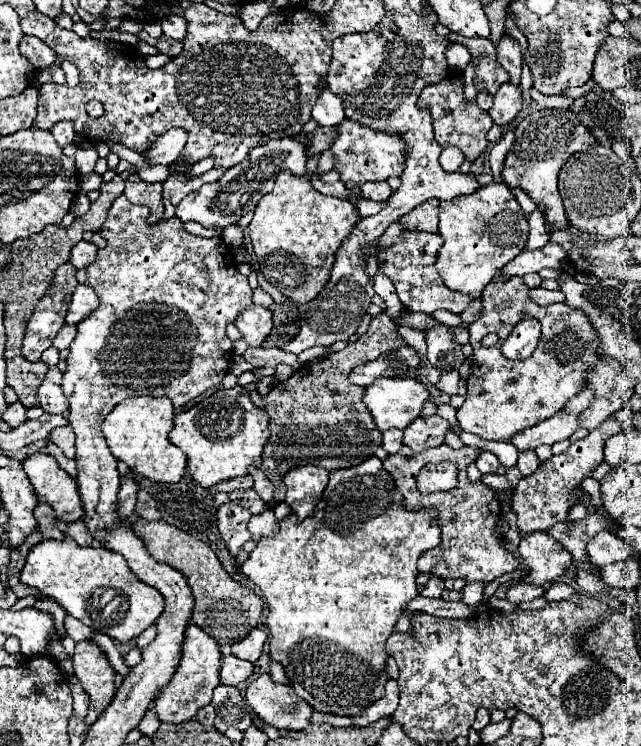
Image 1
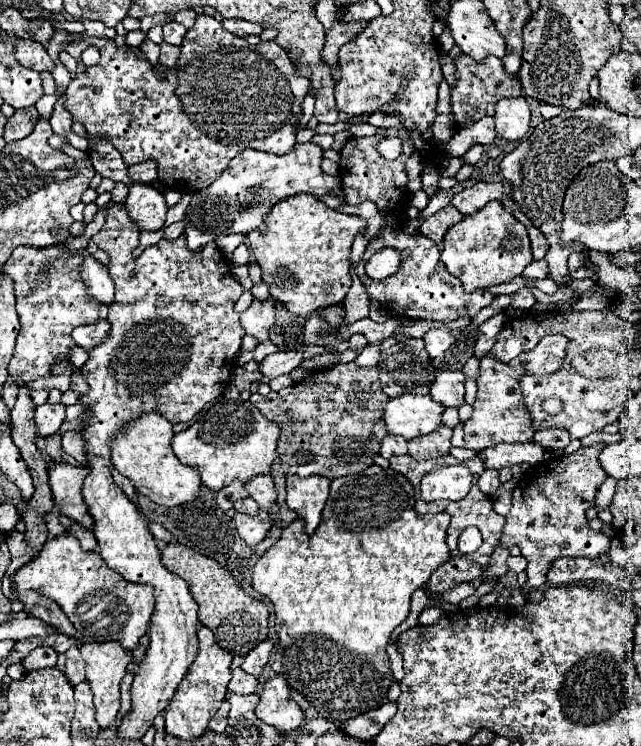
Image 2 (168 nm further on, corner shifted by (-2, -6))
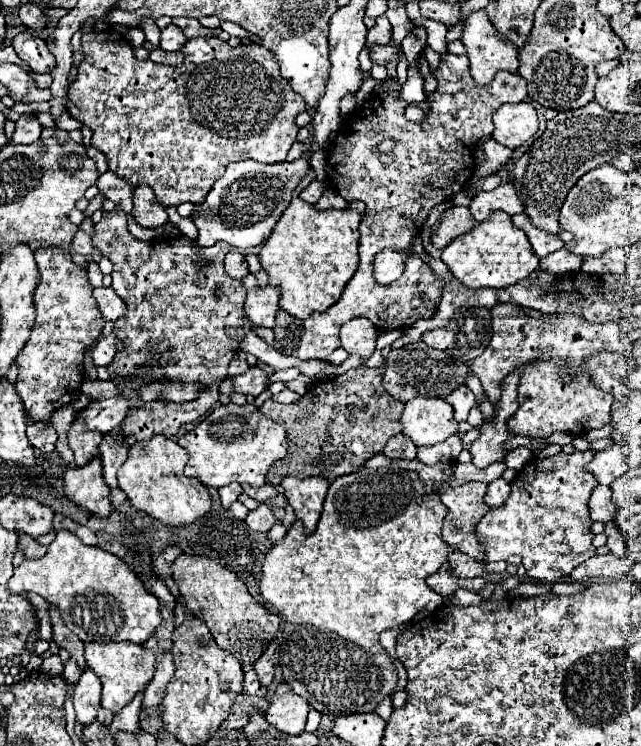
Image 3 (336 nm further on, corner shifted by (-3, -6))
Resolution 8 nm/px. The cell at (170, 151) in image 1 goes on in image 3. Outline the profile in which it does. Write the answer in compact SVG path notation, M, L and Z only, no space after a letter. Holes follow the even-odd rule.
M107 170L99 176L97 188L99 188L99 192L105 194L105 198L113 200L125 214L131 214L131 210L133 210L131 196L133 196L133 190L135 190L135 186L131 182L123 180L121 176Z

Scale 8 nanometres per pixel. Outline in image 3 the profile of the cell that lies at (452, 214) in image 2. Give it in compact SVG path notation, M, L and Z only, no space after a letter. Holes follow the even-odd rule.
M451 206L443 214L439 226L431 232L431 242L443 250L451 240L465 234L465 230L471 230L475 226L475 220L471 218L471 212L467 206Z

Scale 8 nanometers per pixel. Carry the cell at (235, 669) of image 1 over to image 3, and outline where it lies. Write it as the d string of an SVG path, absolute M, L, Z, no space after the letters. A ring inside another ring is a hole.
M249 670L245 672L245 680L243 680L243 690L251 696L265 696L267 694L267 688L255 678L255 672Z

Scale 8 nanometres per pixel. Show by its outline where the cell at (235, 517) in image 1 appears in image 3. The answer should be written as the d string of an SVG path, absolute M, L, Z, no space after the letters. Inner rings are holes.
M261 504L257 510L251 510L245 518L245 524L255 532L269 532L275 524L275 516L267 504Z

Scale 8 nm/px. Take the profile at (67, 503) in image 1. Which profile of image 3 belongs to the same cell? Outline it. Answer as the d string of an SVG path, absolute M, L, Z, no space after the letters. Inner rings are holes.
M93 458L87 466L69 466L63 472L63 492L65 498L75 502L77 506L89 510L91 514L105 518L113 512L109 502L109 486L103 480L101 458Z

